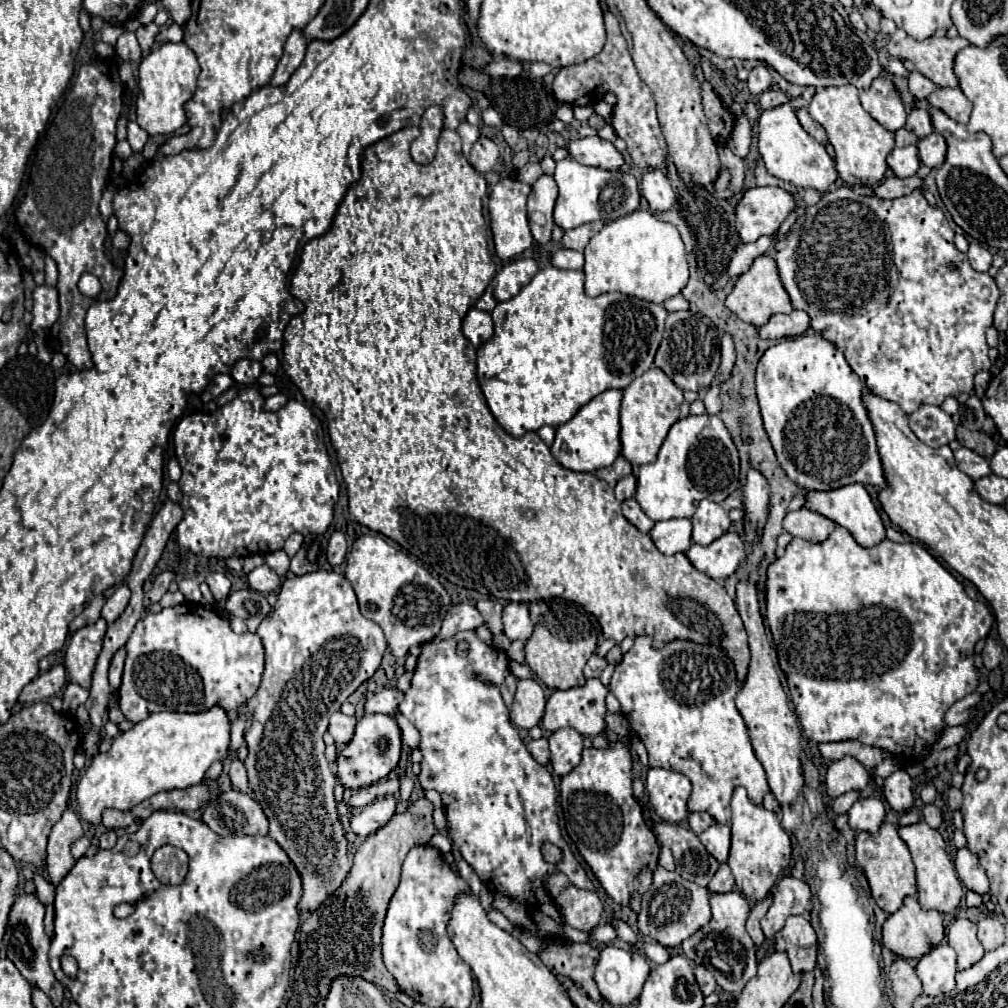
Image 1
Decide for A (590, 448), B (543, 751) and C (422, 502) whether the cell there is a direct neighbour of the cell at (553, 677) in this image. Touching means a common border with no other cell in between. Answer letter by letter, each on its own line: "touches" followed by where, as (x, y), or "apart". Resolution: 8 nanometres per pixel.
A: apart
B: apart
C: touches (584, 608)

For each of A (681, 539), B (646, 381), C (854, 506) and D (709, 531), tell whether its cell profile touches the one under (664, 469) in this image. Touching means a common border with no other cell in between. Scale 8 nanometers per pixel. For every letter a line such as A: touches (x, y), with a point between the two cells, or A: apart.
A: touches (673, 518)
B: touches (663, 442)
C: apart
D: touches (700, 501)

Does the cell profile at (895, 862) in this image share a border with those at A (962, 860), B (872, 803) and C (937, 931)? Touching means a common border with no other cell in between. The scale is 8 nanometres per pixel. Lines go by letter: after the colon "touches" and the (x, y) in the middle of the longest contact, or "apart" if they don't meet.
A: apart
B: touches (872, 832)
C: touches (901, 903)

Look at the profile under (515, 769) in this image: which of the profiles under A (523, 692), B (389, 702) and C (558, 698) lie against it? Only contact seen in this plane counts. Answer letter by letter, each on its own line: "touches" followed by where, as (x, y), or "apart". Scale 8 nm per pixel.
A: touches (511, 720)
B: touches (400, 703)
C: apart

